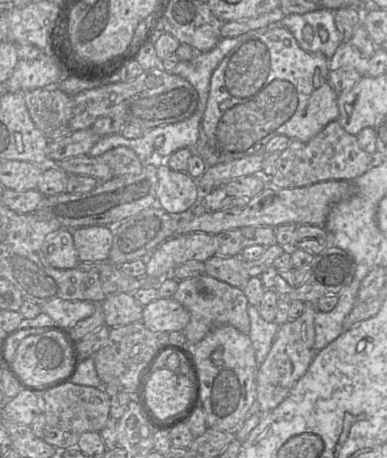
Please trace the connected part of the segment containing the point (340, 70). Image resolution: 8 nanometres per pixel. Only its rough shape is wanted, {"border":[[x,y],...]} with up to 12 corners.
{"border":[[342,42],[328,61],[328,81],[337,93],[367,75],[369,59]]}

